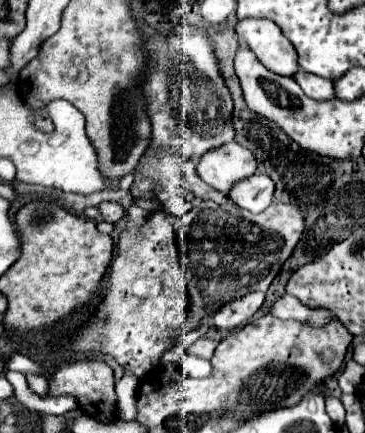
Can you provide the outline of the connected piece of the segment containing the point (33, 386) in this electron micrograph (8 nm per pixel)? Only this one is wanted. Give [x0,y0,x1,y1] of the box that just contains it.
[26,374,48,396]

